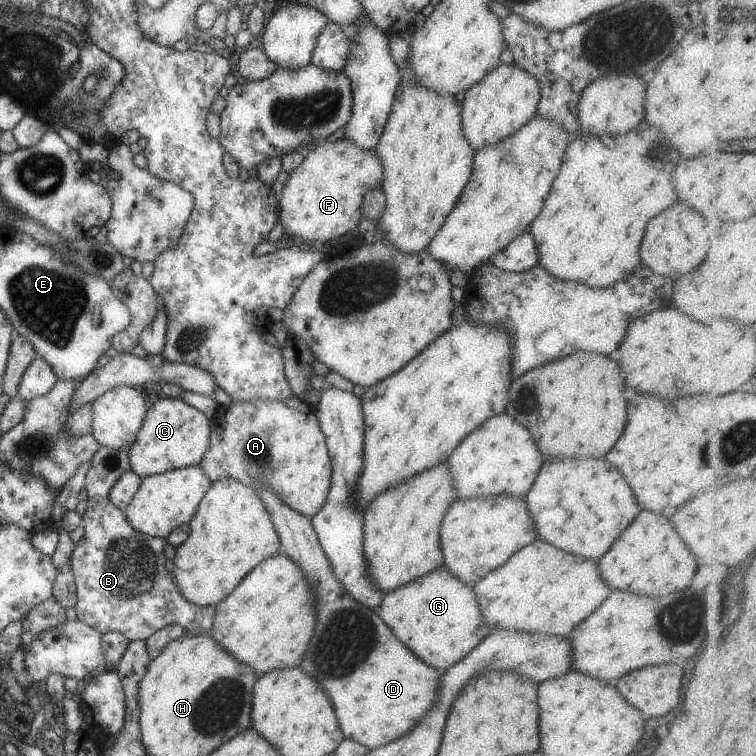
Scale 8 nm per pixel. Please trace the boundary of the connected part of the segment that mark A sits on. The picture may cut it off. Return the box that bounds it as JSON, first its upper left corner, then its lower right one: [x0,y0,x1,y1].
[198,396,331,519]

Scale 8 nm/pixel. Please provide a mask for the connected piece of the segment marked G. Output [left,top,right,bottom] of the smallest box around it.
[376,564,491,672]

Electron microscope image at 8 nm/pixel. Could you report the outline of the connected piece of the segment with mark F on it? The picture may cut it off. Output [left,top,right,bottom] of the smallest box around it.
[278,137,382,245]

